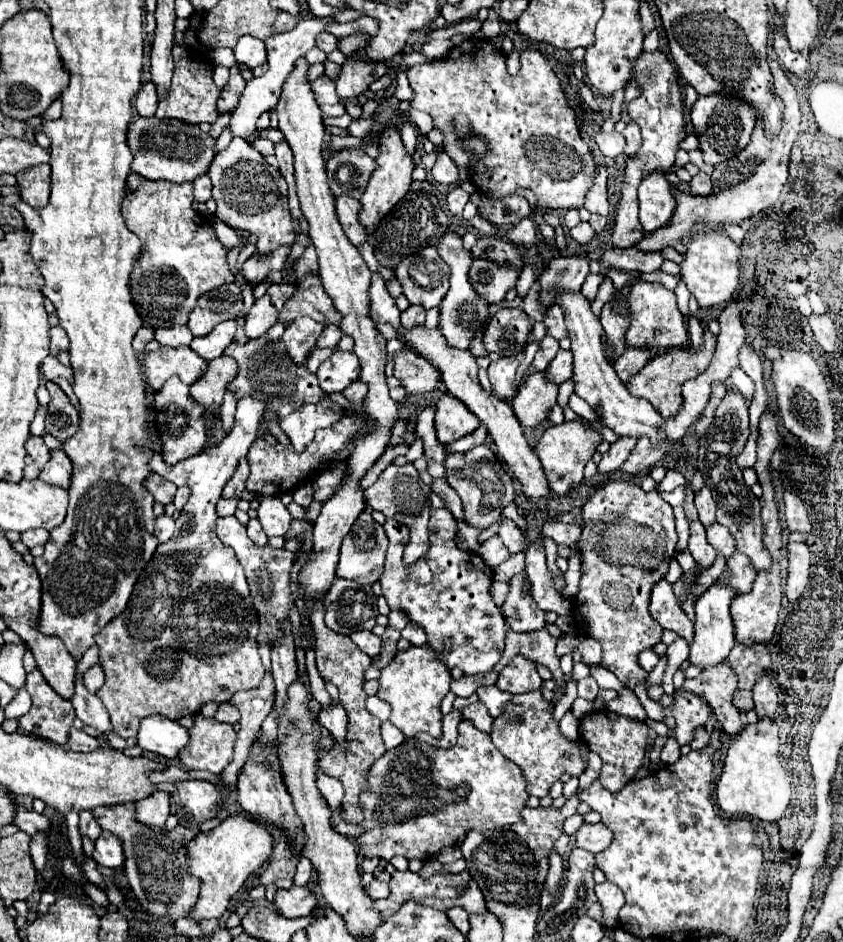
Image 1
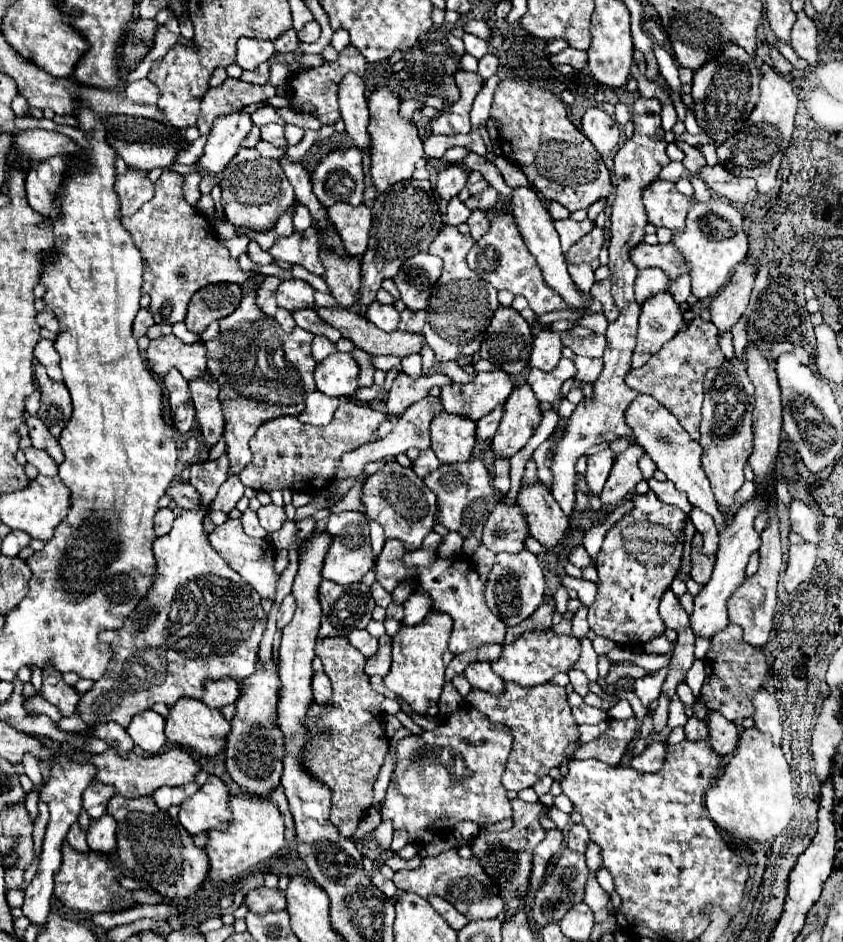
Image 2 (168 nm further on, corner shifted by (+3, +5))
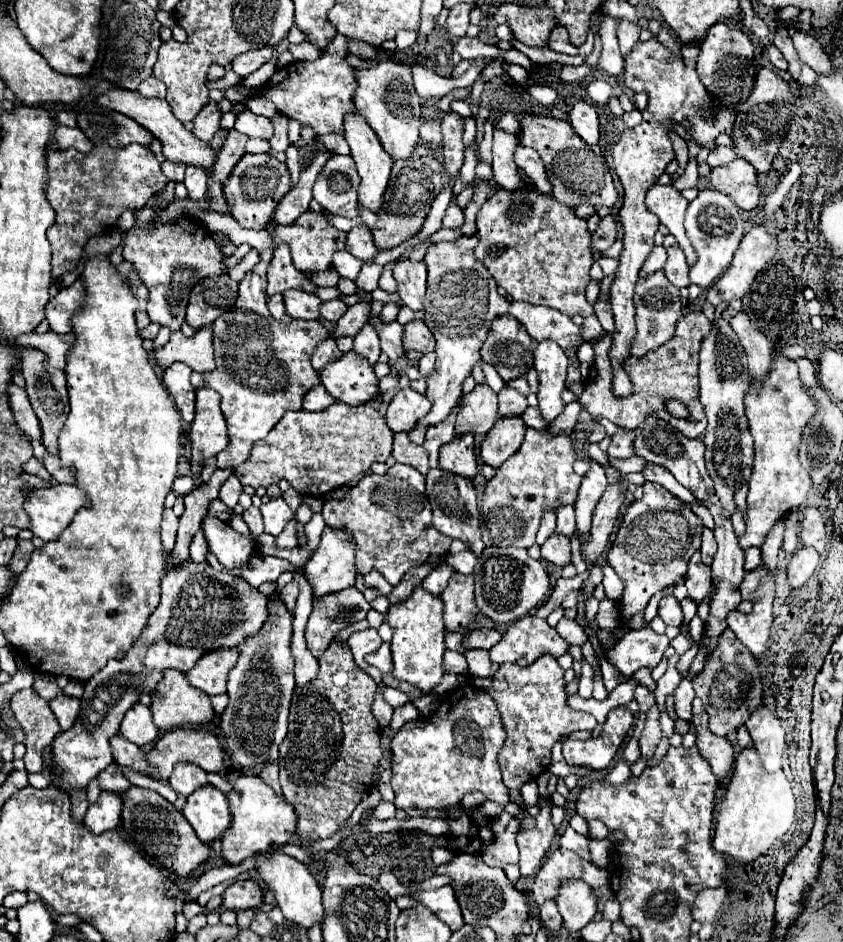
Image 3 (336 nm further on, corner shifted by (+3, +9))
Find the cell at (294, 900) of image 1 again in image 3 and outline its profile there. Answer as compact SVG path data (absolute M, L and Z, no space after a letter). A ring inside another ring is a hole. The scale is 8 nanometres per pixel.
M255 880L235 882L223 894L223 908L229 910L257 910L263 904L263 890Z

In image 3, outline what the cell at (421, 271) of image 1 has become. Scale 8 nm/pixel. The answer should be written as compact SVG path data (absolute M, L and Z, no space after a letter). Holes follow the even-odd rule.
M399 262L393 268L393 278L399 286L399 296L411 310L423 308L425 284L427 284L427 264L425 262Z

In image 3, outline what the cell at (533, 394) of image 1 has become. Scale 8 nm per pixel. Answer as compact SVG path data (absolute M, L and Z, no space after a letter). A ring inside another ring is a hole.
M521 416L513 418L499 418L491 432L487 432L485 440L481 442L481 458L485 464L501 466L523 442L523 436L527 432L527 424Z

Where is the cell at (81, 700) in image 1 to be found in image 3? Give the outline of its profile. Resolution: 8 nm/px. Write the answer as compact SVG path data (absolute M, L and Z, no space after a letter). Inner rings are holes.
M121 734L119 736L113 736L109 740L111 744L111 750L113 750L113 758L117 764L121 766L129 766L131 770L135 772L141 772L145 776L149 776L153 770L149 766L149 762L145 760L145 754L139 750L139 746L135 746L133 742L129 742L127 738L123 738Z

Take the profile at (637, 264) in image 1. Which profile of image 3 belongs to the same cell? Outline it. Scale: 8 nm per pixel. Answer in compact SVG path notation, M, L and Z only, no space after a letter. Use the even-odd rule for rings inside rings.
M673 244L667 248L667 262L665 262L665 276L671 284L677 288L689 286L689 264L685 258L685 252L679 248L679 244Z

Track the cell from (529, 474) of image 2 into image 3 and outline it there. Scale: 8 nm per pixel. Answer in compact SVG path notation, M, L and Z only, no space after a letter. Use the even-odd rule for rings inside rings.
M527 428L521 448L485 484L481 502L481 516L485 518L481 524L483 542L487 546L531 548L545 506L557 508L575 502L581 486L581 476L573 472L575 458L577 454L569 436L551 436L547 430Z

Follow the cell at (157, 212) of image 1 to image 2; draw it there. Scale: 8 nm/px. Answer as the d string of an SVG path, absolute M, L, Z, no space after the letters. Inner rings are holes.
M163 172L155 182L155 196L139 212L123 218L123 228L131 234L135 246L143 256L143 292L151 298L151 314L157 324L175 324L183 322L187 314L187 304L191 296L215 282L235 282L243 284L252 272L265 276L276 275L281 280L292 279L291 271L277 265L257 264L252 271L243 272L239 262L229 256L227 248L219 244L213 226L205 216L199 216L197 210L187 204L181 190L183 178L177 172Z

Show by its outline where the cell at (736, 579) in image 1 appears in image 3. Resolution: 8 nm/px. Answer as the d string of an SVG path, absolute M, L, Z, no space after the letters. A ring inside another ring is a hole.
M761 548L745 550L745 570L755 570L761 564Z

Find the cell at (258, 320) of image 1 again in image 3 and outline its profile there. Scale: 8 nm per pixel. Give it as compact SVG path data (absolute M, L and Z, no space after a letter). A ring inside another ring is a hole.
M285 244L273 252L273 260L269 264L267 278L269 278L267 296L273 296L277 292L285 292L289 288L301 288L307 292L315 292L315 288L317 288L305 274L295 270L295 266L291 262L291 254Z

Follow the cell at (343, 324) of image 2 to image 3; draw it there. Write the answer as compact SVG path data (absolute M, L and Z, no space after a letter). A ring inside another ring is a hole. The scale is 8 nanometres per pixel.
M413 320L413 322L405 324L403 348L405 350L417 350L417 352L425 354L425 352L431 352L435 348L435 338L421 320Z

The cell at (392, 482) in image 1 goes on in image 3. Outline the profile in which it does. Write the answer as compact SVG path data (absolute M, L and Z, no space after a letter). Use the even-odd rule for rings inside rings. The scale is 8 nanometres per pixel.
M393 464L383 476L365 476L357 486L353 486L345 498L329 500L323 504L323 518L333 528L347 528L355 542L357 554L355 564L359 574L367 574L371 570L379 570L391 586L397 586L399 580L415 566L423 564L429 554L447 554L451 538L443 536L431 522L431 504L425 496L425 476L407 464Z

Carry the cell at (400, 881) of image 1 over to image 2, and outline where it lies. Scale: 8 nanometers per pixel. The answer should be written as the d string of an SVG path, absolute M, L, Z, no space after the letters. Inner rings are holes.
M457 850L441 852L435 858L423 858L421 866L415 870L399 870L393 876L393 882L399 890L419 894L423 898L435 894L445 898L461 912L467 920L487 920L501 918L505 912L505 900L499 894L499 888L491 876L485 874L477 858L461 858Z

